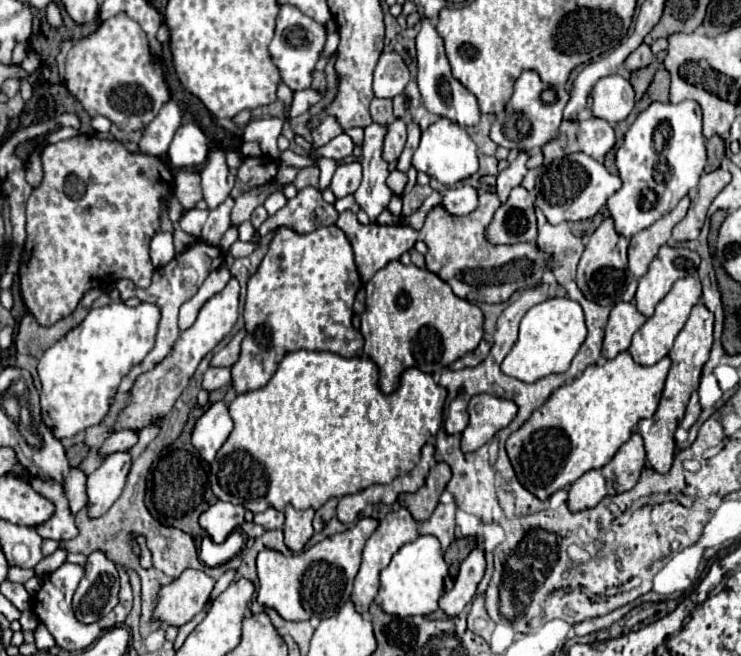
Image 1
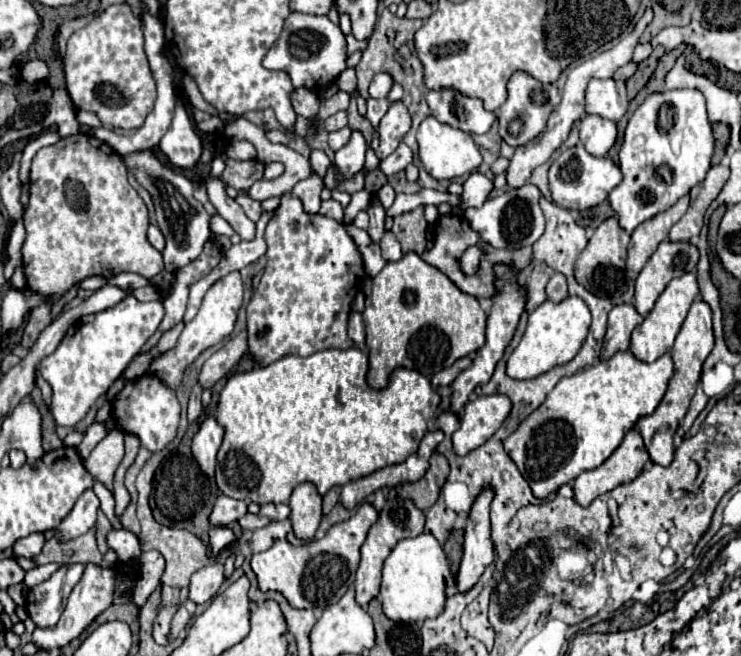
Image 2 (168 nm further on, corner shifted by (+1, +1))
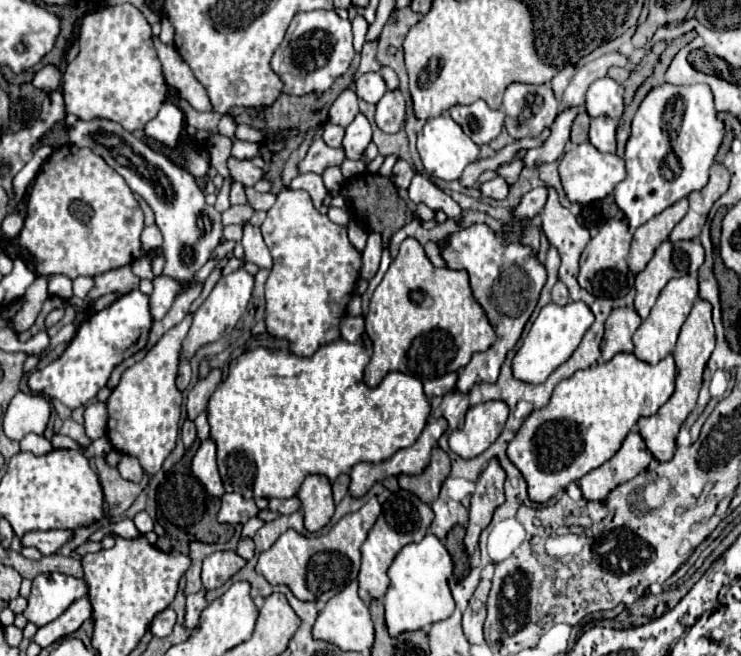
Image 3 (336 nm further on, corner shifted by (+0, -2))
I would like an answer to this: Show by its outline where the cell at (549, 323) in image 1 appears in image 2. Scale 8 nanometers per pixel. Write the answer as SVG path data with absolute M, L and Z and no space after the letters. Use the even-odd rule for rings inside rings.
M568 296L562 302L546 300L530 316L526 332L506 362L506 374L516 380L536 378L554 366L568 364L582 348L590 328L590 310L578 296Z

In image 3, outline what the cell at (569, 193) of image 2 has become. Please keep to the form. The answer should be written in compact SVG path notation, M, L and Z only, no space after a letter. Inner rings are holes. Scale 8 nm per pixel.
M585 141L581 145L575 145L575 149L567 151L561 157L559 175L561 175L561 183L565 187L569 201L591 203L591 201L603 199L609 193L613 193L615 185L625 179L625 161L621 157L617 157L615 153L601 153L589 141Z

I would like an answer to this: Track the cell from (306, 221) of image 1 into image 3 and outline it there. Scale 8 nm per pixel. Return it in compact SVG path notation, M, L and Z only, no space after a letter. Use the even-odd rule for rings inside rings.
M317 173L297 175L297 177L291 181L289 187L291 187L291 189L303 189L303 191L307 191L307 193L311 195L313 205L315 205L317 209L321 207L323 199L325 199L325 195L327 195L327 189L325 189L325 185L323 185L323 179L321 179L321 175L317 175Z

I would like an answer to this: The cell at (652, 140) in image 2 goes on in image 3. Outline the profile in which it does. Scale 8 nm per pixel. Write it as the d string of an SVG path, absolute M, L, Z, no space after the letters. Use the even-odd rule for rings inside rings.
M663 83L653 87L647 97L641 101L633 125L631 137L625 149L625 163L627 163L627 177L615 187L615 201L619 209L627 215L629 227L637 229L651 217L659 215L663 209L671 207L679 199L687 197L691 191L699 191L707 185L709 167L715 161L719 145L723 141L725 129L723 121L719 121L717 111L713 107L713 93L709 85L671 85Z

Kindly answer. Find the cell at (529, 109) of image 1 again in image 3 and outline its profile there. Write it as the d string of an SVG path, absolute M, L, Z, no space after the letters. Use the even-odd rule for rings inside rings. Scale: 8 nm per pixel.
M511 83L503 97L505 129L513 139L537 137L545 127L553 125L557 107L551 85Z

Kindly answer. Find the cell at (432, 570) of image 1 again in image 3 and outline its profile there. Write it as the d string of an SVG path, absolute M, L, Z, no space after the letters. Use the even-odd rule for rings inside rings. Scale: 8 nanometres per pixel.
M427 533L419 543L409 543L403 551L399 551L389 567L391 585L383 597L385 621L391 637L401 635L403 631L427 629L433 623L451 617L455 601L449 591L448 579L452 573L451 555L433 533Z

